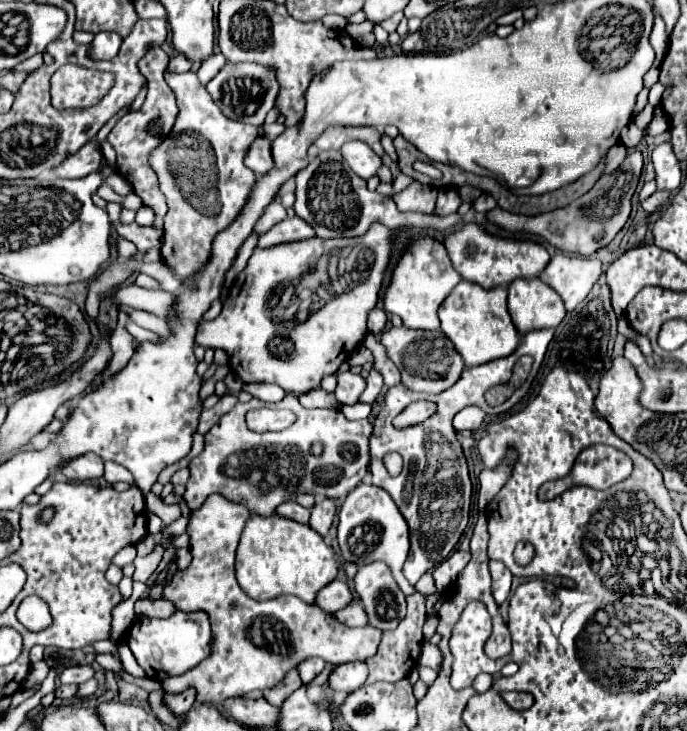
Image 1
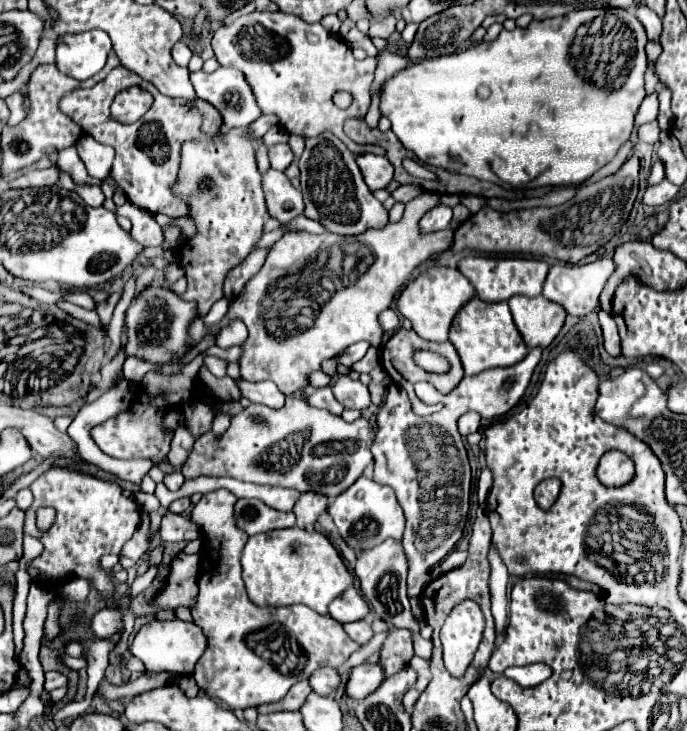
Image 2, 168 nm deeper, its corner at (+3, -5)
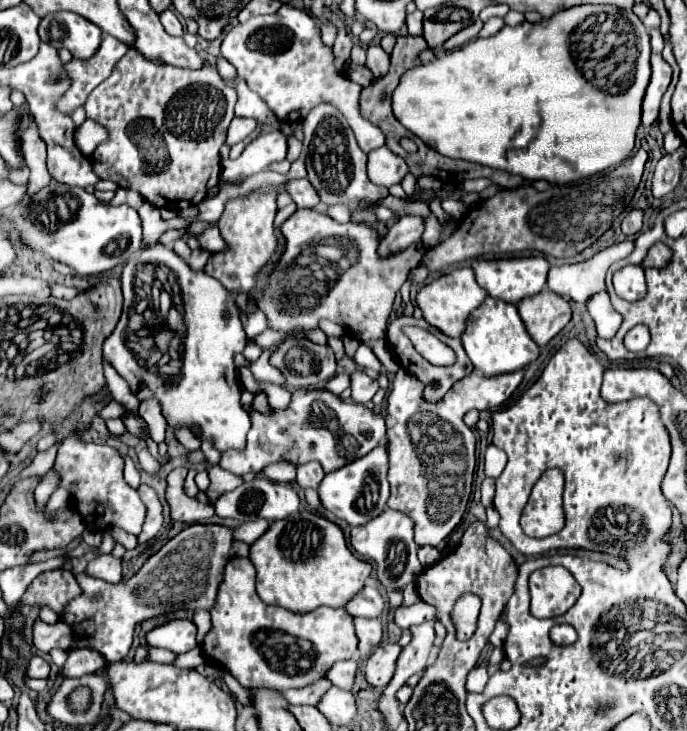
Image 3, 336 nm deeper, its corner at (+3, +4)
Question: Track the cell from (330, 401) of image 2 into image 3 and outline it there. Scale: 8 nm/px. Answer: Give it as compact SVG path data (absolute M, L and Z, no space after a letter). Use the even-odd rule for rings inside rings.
M340 373L340 375L334 375L330 381L326 381L324 389L326 389L326 391L330 391L332 395L340 395L348 385L350 385L348 375L346 375L346 373Z

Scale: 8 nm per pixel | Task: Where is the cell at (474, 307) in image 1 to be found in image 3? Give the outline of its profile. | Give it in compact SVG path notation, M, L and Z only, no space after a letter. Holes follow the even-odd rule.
M486 297L486 303L482 303L482 307L474 309L470 313L470 319L466 319L466 327L464 327L464 333L460 339L462 339L462 345L466 349L466 355L472 361L474 369L488 377L522 369L530 361L534 361L540 353L538 345L530 339L518 311L516 311L516 305L498 301L494 297Z

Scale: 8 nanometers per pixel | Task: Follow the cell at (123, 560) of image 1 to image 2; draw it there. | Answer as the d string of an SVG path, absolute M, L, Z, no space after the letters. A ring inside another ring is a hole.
M142 512L142 520L140 520L138 530L126 542L126 546L122 548L120 554L128 556L132 560L140 560L148 550L150 550L150 516L146 512Z

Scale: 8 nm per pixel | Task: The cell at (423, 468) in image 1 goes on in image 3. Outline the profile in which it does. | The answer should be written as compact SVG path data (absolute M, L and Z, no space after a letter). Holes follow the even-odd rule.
M400 369L394 375L392 389L386 399L386 437L388 437L388 483L390 483L390 499L388 507L402 511L404 515L410 515L414 519L414 541L424 547L432 545L438 547L460 523L470 489L472 489L472 473L474 473L474 445L476 439L462 421L464 413L470 409L492 409L494 405L502 405L504 401L510 399L510 395L516 391L524 377L524 371L514 371L510 375L494 375L494 379L486 379L486 375L478 375L478 371L472 371L464 379L460 379L438 403L426 403L422 399L424 385L410 375L410 371Z

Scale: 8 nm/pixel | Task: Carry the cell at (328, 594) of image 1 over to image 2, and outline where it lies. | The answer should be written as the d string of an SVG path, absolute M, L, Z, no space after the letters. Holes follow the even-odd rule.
M348 588L334 604L330 604L330 616L342 624L362 620L370 614L368 600L356 588Z

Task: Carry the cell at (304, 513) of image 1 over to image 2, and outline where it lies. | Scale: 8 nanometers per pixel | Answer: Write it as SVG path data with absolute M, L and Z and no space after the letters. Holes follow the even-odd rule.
M238 498L238 502L234 504L234 518L236 526L248 536L276 528L290 528L296 524L294 512L274 510L256 498Z

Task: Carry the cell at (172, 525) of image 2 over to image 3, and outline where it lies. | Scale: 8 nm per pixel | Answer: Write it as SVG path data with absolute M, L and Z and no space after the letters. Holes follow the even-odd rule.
M178 467L168 475L166 487L166 501L170 507L170 514L174 521L182 523L206 523L214 517L214 509L208 503L199 502L182 491L182 483L186 479L188 467Z

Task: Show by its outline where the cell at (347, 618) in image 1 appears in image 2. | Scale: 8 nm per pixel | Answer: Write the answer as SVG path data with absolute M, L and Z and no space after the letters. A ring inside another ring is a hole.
M370 614L368 618L362 618L362 620L356 620L356 622L348 622L344 628L346 628L346 634L350 634L350 638L354 640L354 642L358 642L360 646L364 646L364 644L368 644L370 642L370 638L374 636L374 632L372 632L372 626L370 626L370 622L374 620L374 614Z

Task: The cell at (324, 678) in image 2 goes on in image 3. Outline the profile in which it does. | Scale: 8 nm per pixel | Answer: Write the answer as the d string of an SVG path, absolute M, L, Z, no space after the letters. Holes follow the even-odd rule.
M354 659L338 661L338 663L334 663L334 667L330 667L330 671L326 671L326 679L340 689L352 689L354 673L356 673L356 661Z

